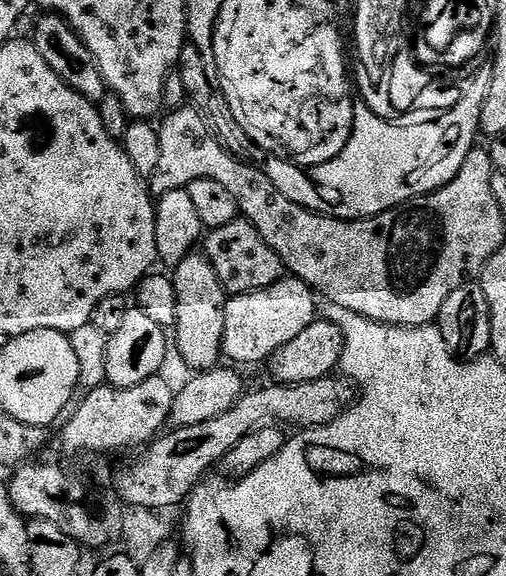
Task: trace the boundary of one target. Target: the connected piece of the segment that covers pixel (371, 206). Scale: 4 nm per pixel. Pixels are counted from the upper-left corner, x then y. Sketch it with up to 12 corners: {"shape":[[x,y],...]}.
{"shape":[[223,92],[205,112],[289,202],[365,220],[445,187],[475,110],[393,128],[355,104],[351,148],[301,168],[258,148]]}

